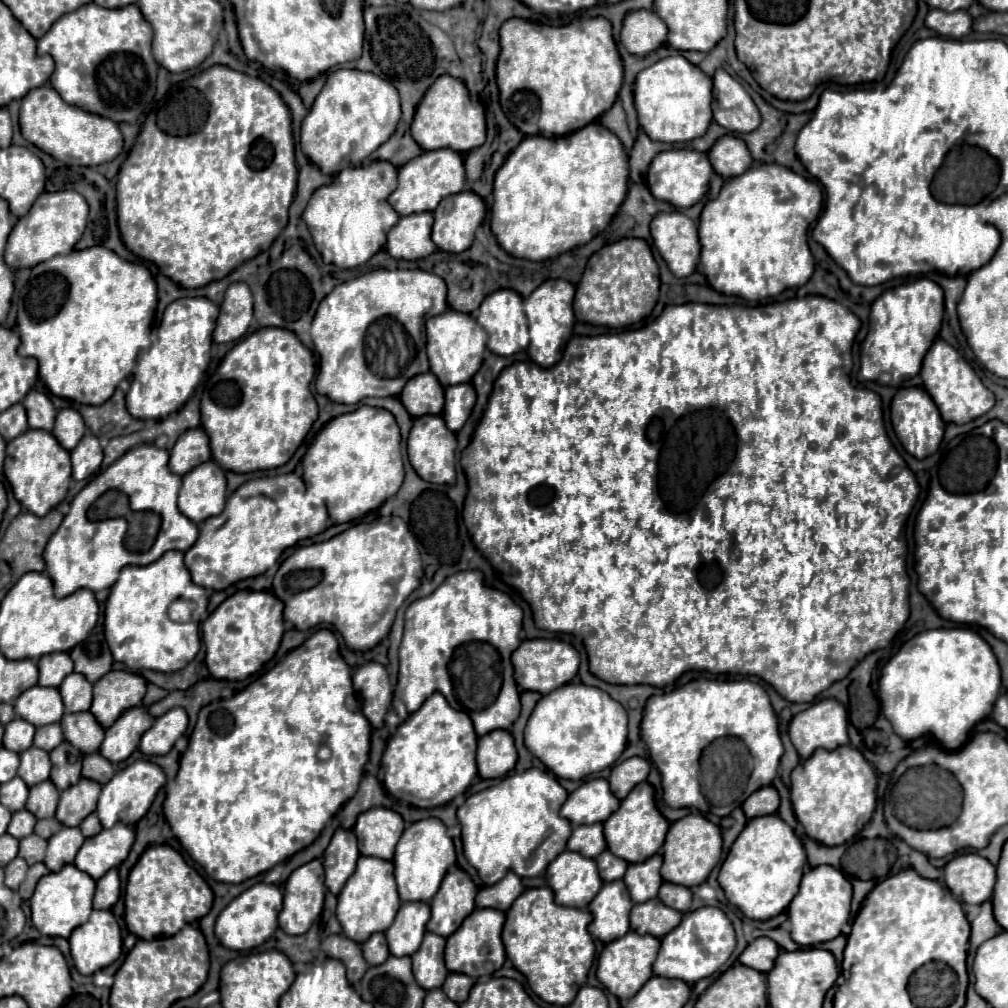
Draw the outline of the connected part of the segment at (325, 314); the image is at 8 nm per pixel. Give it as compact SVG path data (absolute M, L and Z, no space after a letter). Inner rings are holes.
M372 270L368 274L362 274L354 280L342 282L338 284L318 306L318 312L314 316L312 322L312 340L314 340L314 348L320 354L320 372L316 376L316 392L324 394L328 398L332 398L334 402L342 402L342 404L356 404L368 396L398 396L398 392L402 392L404 384L422 372L428 372L428 358L426 358L426 338L424 338L424 324L428 318L442 314L448 308L446 304L446 284L440 276L432 274L432 272L424 272L424 270ZM382 316L390 316L394 320L398 320L402 324L402 328L408 332L410 340L416 346L416 356L414 360L404 368L404 374L398 378L380 378L374 372L370 372L366 358L364 358L364 332L366 328L382 318Z

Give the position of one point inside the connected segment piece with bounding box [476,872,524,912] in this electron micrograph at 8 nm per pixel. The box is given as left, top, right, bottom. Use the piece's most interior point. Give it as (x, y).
(500, 896)

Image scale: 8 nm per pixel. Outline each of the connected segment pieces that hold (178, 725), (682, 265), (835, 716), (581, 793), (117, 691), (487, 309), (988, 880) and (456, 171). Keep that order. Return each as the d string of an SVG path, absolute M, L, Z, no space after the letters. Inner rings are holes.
M172 708L164 716L156 718L152 728L142 734L140 750L144 754L168 754L174 742L186 732L188 716L184 708Z
M660 212L650 222L654 246L666 260L674 276L684 278L694 272L700 258L698 226L682 212Z
M834 698L820 700L790 720L788 734L802 760L816 748L834 750L844 746L850 742L846 708Z
M594 778L576 788L564 802L560 816L568 818L574 826L604 822L618 810L620 800L610 792L608 780Z
M110 670L102 680L94 682L94 702L90 712L102 728L108 728L124 710L142 704L146 686L148 684L140 674Z
M496 290L490 296L486 296L482 306L478 308L476 320L488 332L488 348L494 354L510 356L521 350L528 352L530 328L528 328L528 318L524 314L524 302L526 302L526 298L520 298L518 292L514 292L514 290Z
M978 852L960 854L944 866L944 884L966 904L982 904L990 900L994 882L996 866Z
M450 148L422 152L420 156L412 158L410 162L398 168L398 188L388 196L388 204L400 214L408 216L414 212L432 212L444 196L462 192L466 186L464 176L464 160L460 152Z

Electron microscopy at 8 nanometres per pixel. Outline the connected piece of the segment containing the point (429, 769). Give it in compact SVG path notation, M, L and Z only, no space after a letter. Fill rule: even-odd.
M434 692L418 712L412 712L390 738L382 764L386 790L416 808L434 808L462 794L476 776L476 744L470 716L446 704L440 692Z

